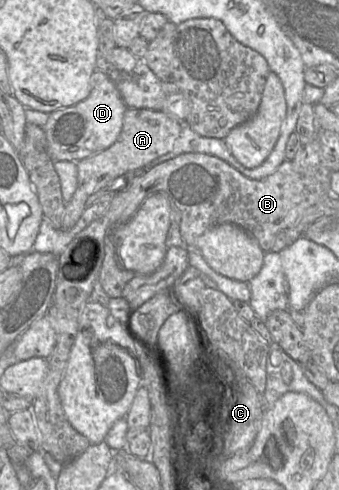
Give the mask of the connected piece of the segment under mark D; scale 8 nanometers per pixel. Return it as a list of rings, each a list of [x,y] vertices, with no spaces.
[[[95,70],[89,96],[75,105],[50,113],[42,127],[49,156],[54,161],[78,162],[109,148],[121,134],[127,108],[113,81],[104,72]]]

